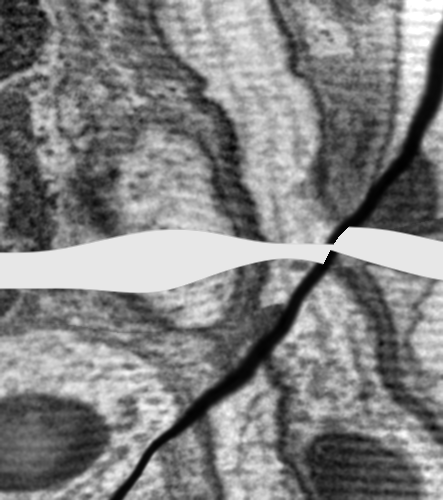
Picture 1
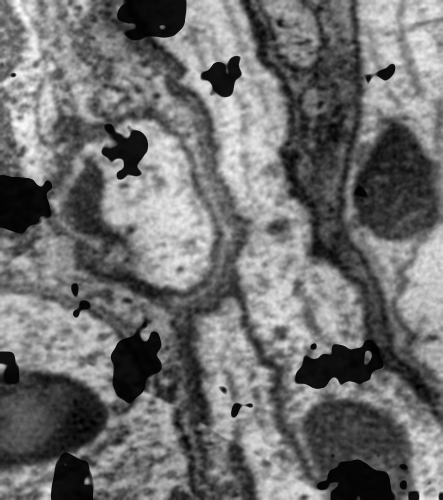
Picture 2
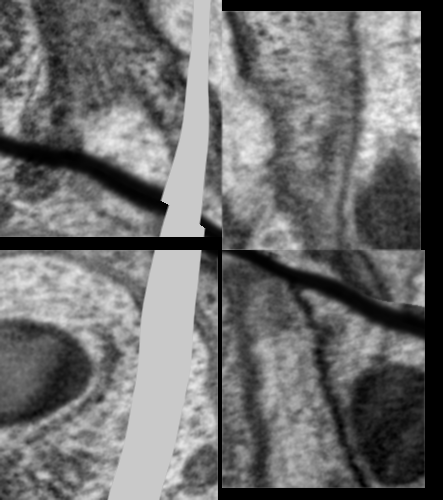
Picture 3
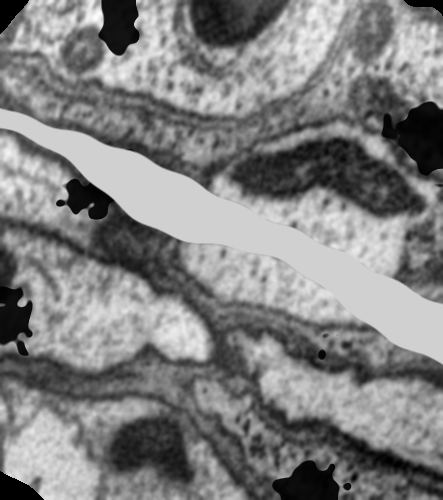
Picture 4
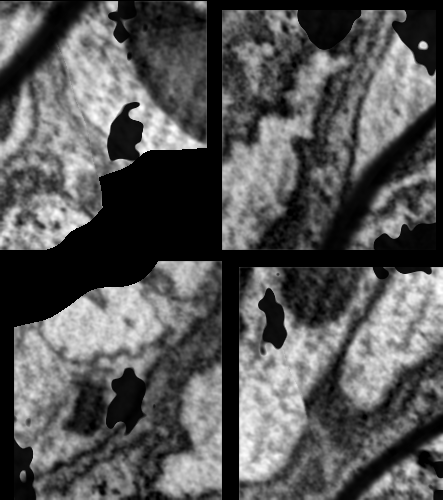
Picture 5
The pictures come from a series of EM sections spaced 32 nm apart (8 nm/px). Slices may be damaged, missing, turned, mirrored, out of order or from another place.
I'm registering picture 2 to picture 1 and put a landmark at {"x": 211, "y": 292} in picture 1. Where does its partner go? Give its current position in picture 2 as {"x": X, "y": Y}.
{"x": 183, "y": 247}

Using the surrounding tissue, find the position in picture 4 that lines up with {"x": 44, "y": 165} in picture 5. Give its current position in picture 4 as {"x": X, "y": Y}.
{"x": 364, "y": 96}

